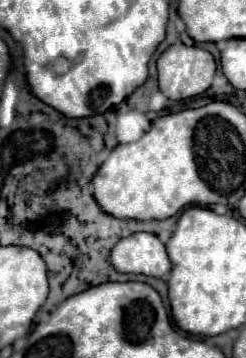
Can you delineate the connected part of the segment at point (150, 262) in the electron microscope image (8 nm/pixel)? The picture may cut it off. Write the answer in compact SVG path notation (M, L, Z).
M136 232L128 238L122 238L112 248L110 262L118 272L148 274L156 278L166 276L172 268L166 246L158 240L158 236L148 232Z

